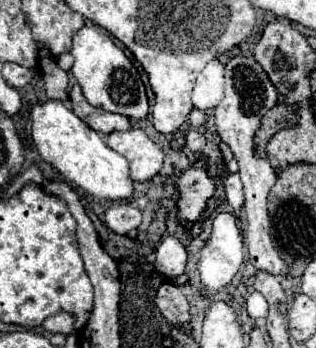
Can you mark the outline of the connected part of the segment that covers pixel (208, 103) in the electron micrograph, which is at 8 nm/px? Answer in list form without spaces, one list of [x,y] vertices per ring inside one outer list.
[[[212,60],[206,64],[206,68],[200,72],[198,82],[192,92],[192,104],[194,108],[208,112],[218,106],[218,102],[224,98],[224,66],[220,60]]]

